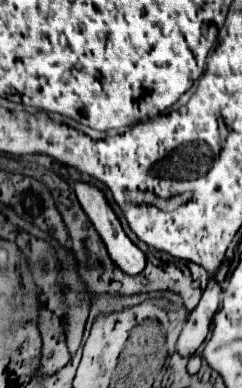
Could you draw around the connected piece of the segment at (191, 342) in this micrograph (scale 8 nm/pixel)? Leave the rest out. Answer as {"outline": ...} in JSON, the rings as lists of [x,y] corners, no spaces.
{"outline":[[[211,280],[211,286],[205,288],[197,308],[187,318],[187,324],[181,330],[181,336],[177,340],[177,352],[181,356],[185,356],[185,358],[193,356],[195,350],[203,344],[203,340],[209,334],[209,328],[211,328],[219,302],[221,302],[221,288],[215,280]]]}

